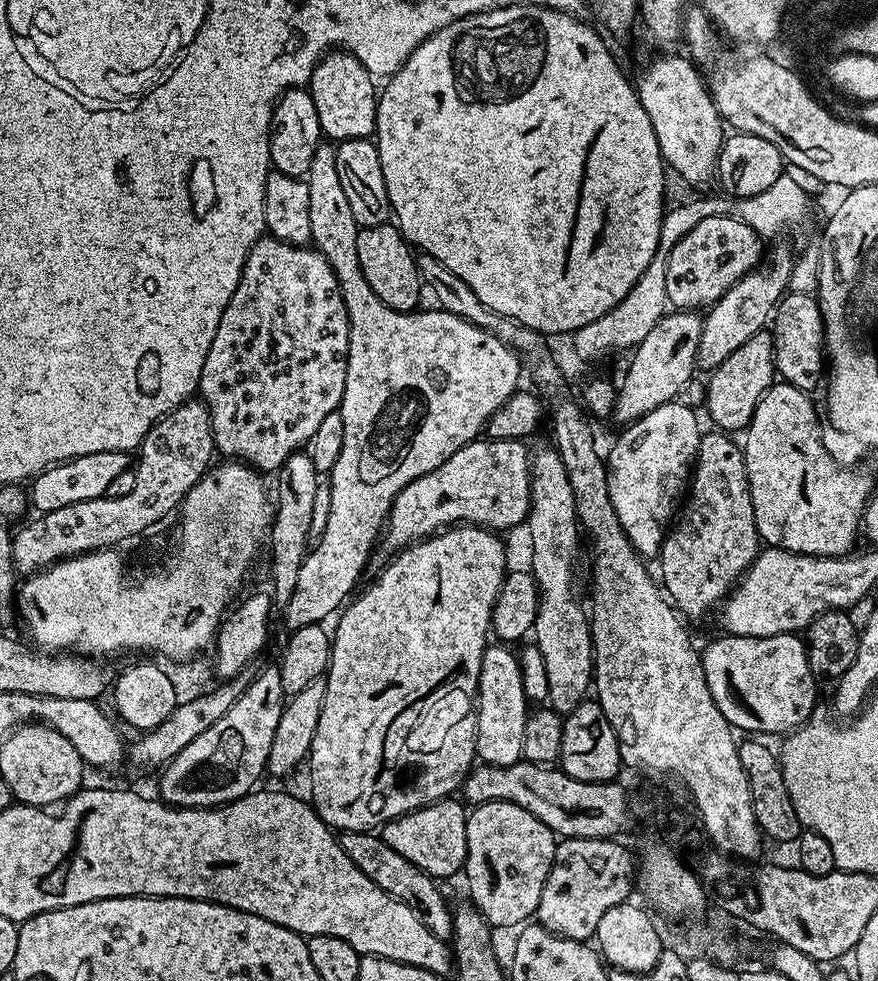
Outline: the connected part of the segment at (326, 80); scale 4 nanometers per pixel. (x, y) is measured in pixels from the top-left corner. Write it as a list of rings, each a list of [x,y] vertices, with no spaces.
[[[329,50],[320,57],[312,71],[310,91],[318,110],[321,133],[329,141],[363,140],[376,130],[378,84],[358,57],[343,50]]]

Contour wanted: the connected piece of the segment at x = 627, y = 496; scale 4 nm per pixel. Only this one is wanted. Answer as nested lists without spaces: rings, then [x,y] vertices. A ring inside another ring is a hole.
[[[675,400],[627,425],[608,453],[609,490],[619,524],[637,553],[655,559],[688,488],[702,427],[695,412]]]

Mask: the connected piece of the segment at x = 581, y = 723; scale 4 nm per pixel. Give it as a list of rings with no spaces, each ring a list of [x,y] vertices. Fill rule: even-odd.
[[[595,699],[583,700],[573,712],[563,717],[558,764],[570,778],[578,778],[578,782],[607,784],[619,777],[616,775],[622,769],[620,743],[614,734],[614,726],[610,726],[610,718],[606,718],[602,706]]]

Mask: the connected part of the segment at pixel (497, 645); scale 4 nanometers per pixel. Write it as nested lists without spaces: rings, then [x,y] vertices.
[[[500,642],[489,643],[488,647],[484,649],[484,657],[482,658],[482,670],[480,671],[480,690],[475,697],[474,703],[476,706],[476,755],[483,763],[493,764],[494,766],[510,766],[517,764],[523,757],[523,730],[527,724],[528,715],[530,713],[530,701],[524,697],[522,690],[522,674],[520,673],[520,661],[515,651],[511,652],[511,647],[505,646]]]

